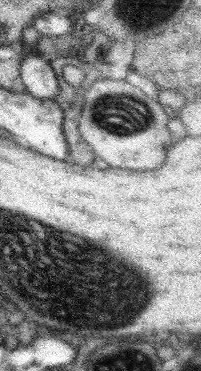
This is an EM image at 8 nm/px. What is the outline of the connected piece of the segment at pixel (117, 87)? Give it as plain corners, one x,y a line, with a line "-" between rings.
105,77
91,83
84,91
78,130
96,157
109,167
145,171
157,169
165,161
167,148
174,144
166,126
168,120
157,100
149,98
125,80

